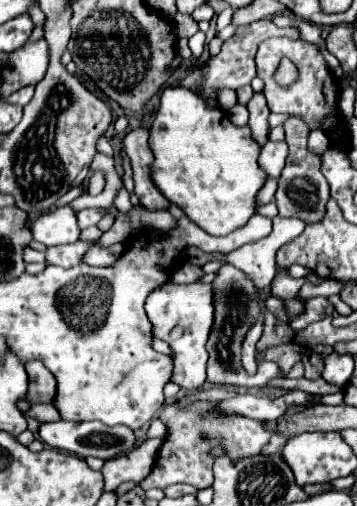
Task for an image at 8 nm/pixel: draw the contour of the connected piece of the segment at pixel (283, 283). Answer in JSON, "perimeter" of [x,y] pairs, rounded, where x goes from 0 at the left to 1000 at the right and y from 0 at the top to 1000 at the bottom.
{"perimeter":[[[790,530],[790,534],[768,545],[768,553],[762,553],[762,581],[779,585],[779,589],[790,589],[790,593],[801,593],[801,605],[807,605],[807,617],[812,617],[818,628],[852,609],[852,601],[846,601],[840,593],[829,593],[829,581],[835,581],[835,573],[840,573],[840,565],[846,565],[852,557],[896,561],[902,549],[891,549],[880,538],[863,538],[852,549],[835,549],[835,553],[829,553],[829,549],[818,549],[807,538],[796,538],[796,530]]]}

